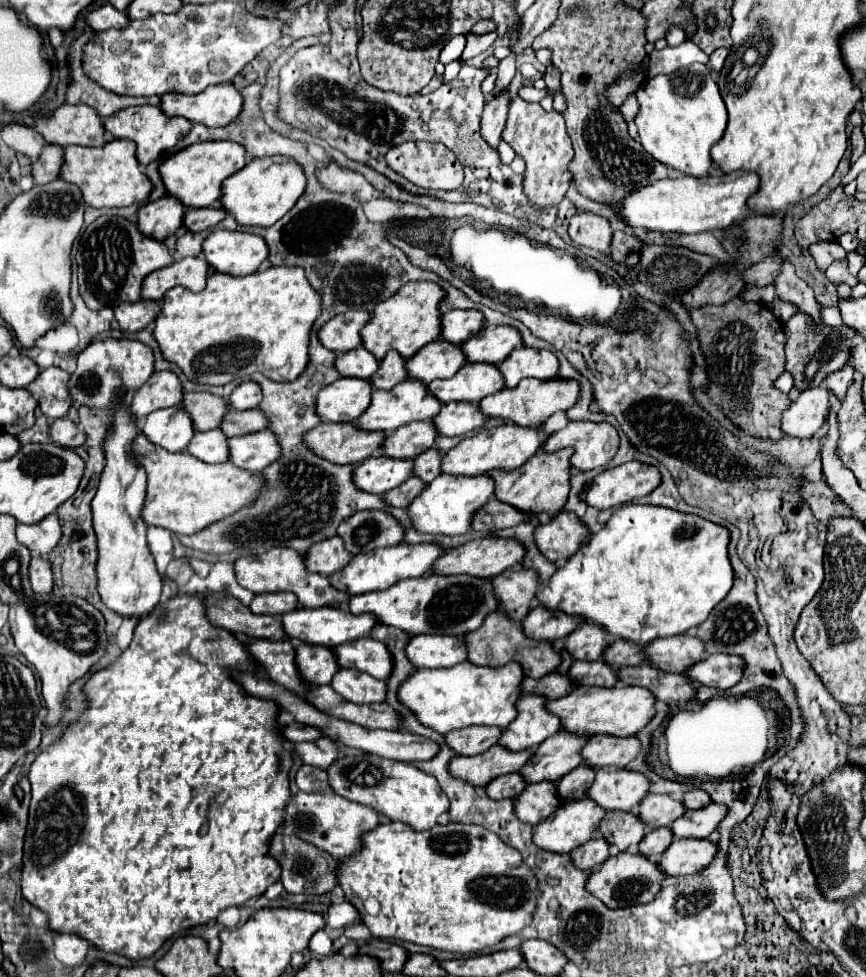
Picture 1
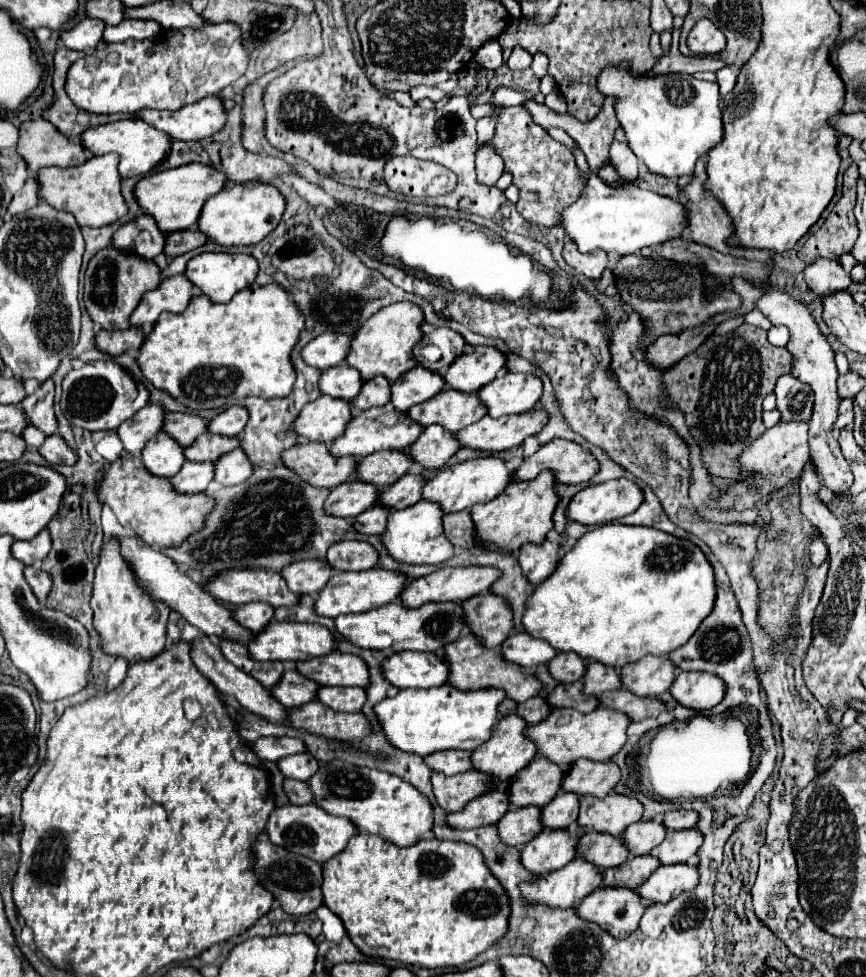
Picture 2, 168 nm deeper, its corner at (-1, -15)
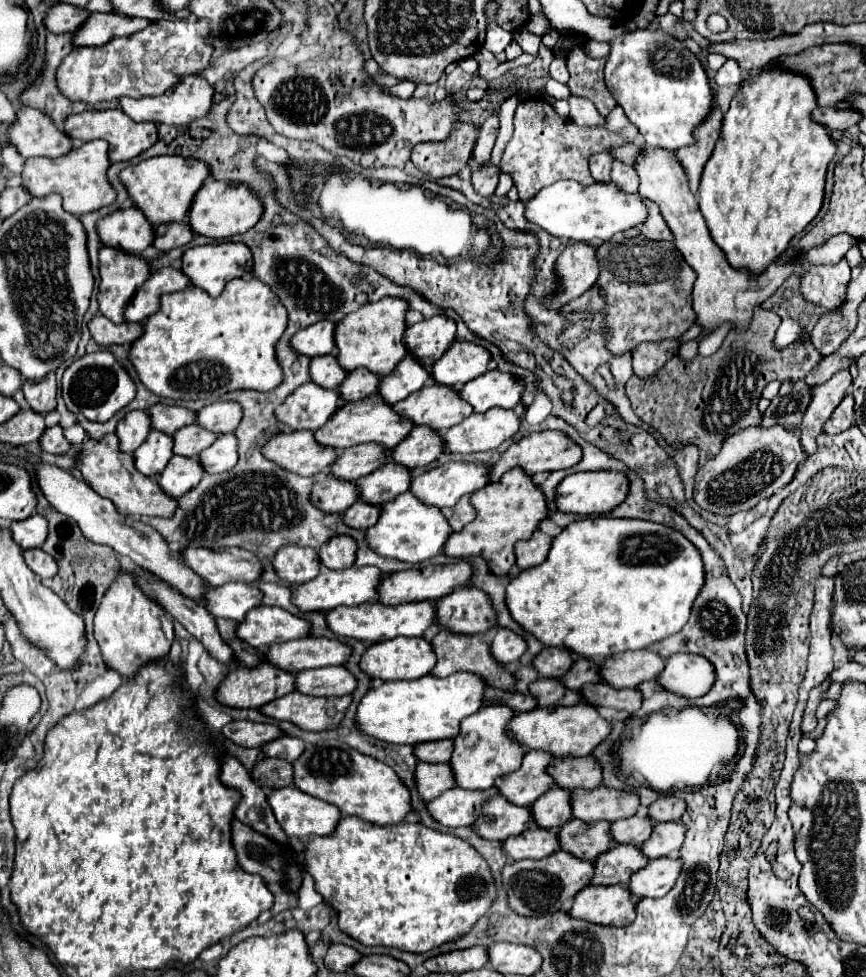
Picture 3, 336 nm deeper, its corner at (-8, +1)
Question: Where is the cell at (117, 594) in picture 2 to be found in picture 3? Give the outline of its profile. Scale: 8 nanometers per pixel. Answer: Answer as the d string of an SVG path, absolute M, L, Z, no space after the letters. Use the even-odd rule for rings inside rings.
M121 574L103 596L95 614L95 640L105 664L123 678L131 678L139 672L141 666L159 662L169 654L169 648L175 640L173 620L159 604L147 600L147 596L135 588L131 574Z

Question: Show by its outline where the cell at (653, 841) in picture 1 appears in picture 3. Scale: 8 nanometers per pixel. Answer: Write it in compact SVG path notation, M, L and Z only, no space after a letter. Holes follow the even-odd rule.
M615 844L607 852L599 854L595 860L595 874L591 884L593 886L609 886L609 884L623 884L627 886L627 880L633 872L643 868L649 860L643 858L643 852L639 852L637 846L629 844Z

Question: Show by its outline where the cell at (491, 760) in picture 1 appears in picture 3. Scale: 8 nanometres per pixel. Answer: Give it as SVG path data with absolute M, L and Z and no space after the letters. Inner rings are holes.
M419 762L415 766L415 784L419 796L429 802L435 796L443 794L447 788L453 788L451 784L451 770L447 764L427 764Z

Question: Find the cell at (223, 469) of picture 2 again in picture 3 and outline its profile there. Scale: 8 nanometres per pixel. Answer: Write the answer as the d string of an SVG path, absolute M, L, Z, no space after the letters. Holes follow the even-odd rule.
M235 434L217 436L217 440L209 448L205 448L197 456L197 460L207 474L219 474L219 472L231 470L235 466L235 460L237 460Z

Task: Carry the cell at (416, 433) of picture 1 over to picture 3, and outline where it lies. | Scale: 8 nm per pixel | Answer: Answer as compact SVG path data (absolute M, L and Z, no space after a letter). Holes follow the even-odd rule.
M363 444L347 450L339 450L335 462L331 464L331 474L339 480L355 482L367 474L371 474L375 468L387 464L391 454L377 444Z

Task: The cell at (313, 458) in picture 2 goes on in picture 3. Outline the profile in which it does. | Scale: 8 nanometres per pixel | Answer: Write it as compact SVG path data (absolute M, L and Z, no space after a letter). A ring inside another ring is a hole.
M279 432L263 444L261 454L279 468L299 476L327 472L331 462L335 462L335 450L315 444L313 432Z

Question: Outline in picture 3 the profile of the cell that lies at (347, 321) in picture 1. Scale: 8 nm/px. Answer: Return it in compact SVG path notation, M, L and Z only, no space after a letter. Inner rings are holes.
M323 320L319 324L297 330L291 338L291 348L301 356L311 356L311 358L313 356L323 356L323 354L333 354L335 356L333 328L335 328L333 322Z

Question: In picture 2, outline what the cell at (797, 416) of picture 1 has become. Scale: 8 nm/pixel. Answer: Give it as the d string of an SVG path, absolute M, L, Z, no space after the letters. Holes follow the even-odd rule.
M790 420L782 422L760 436L756 444L750 444L742 456L740 464L744 468L744 482L740 488L728 488L724 490L720 504L726 508L754 508L758 502L766 502L766 496L772 490L778 490L786 486L790 480L800 478L806 462L810 460L810 450L808 450L808 422L806 420Z

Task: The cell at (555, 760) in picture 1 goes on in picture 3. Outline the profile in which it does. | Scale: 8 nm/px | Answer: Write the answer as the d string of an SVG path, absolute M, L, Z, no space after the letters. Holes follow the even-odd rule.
M525 752L521 768L511 774L499 776L493 786L507 802L515 806L531 806L553 786L551 776L543 772L549 762L551 756L541 756L541 752Z

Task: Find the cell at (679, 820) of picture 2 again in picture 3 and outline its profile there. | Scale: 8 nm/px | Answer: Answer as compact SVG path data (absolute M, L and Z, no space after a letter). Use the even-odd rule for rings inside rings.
M661 796L647 810L647 818L651 818L653 822L675 822L681 814L683 800L679 800L677 796Z

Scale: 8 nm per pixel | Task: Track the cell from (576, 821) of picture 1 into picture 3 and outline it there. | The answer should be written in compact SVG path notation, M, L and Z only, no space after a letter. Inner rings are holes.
M529 828L523 834L509 836L501 842L503 852L511 860L523 860L523 858L545 858L551 852L559 850L559 840L555 840L555 832L545 828Z

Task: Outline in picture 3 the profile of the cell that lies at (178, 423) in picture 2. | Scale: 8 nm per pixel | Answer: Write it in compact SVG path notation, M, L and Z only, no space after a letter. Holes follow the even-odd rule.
M155 404L149 410L151 416L151 428L159 430L167 436L173 436L177 428L183 428L187 424L195 422L195 412L179 406L165 406L165 404Z

